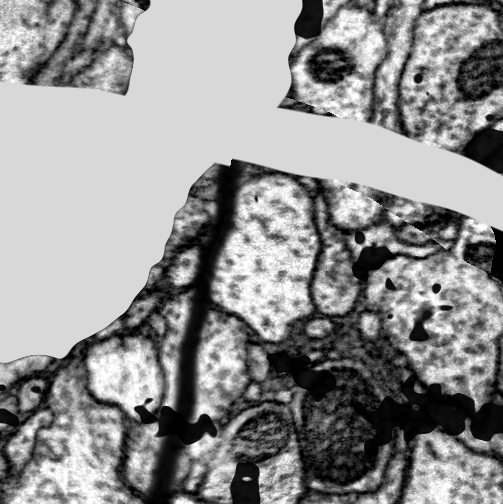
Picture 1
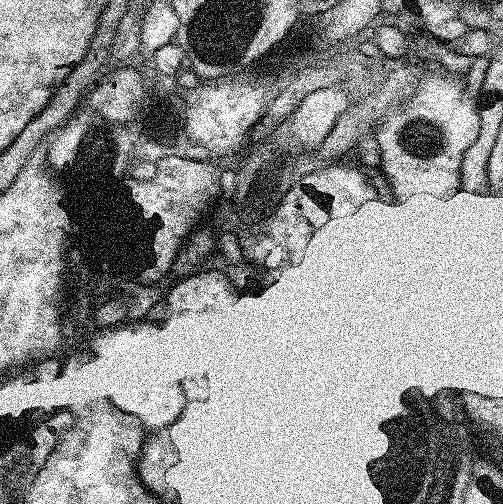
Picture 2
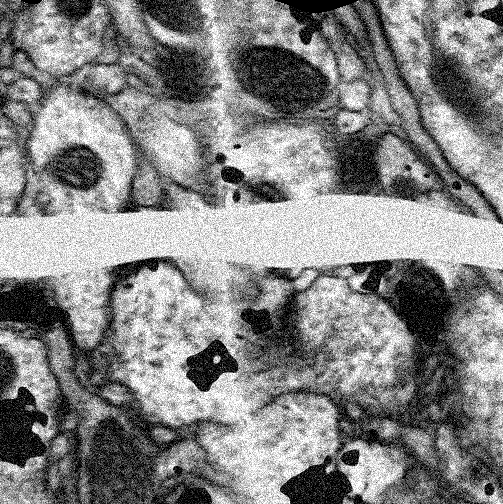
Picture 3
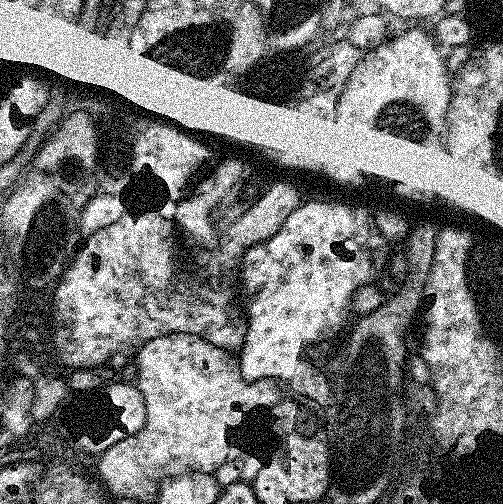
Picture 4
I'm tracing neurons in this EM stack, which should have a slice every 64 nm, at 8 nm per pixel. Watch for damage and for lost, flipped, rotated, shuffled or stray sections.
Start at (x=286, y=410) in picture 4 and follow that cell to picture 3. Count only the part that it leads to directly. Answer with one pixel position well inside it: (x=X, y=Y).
(x=187, y=457)

